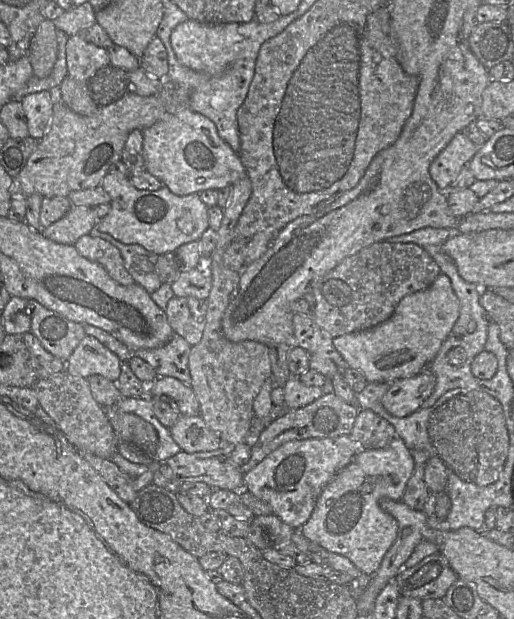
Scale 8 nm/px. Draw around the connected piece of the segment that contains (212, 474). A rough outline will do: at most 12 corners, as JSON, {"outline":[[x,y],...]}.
{"outline":[[235,446],[182,450],[162,463],[178,481],[237,493],[244,473],[231,460]]}

